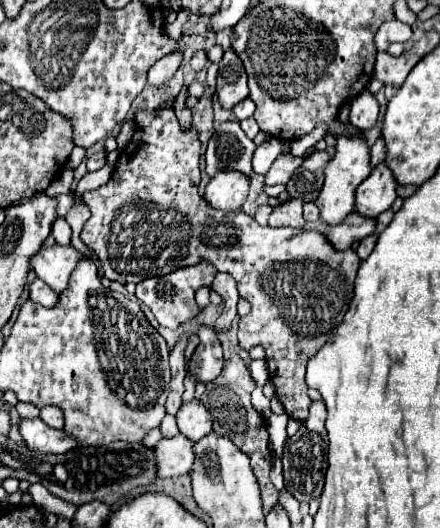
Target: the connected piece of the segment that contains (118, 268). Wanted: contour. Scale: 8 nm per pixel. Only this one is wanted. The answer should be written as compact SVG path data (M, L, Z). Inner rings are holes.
M162 110L158 114L138 112L134 120L138 126L136 134L132 142L120 152L120 160L110 182L94 192L84 194L92 216L82 228L82 242L100 258L104 276L122 284L138 284L150 276L164 276L198 262L210 262L218 272L230 274L238 284L240 296L252 304L250 314L240 318L240 346L252 348L252 344L258 344L266 350L270 382L276 388L278 400L282 402L290 418L304 422L308 418L308 406L312 404L308 386L304 382L306 362L320 350L322 344L326 344L332 330L342 322L350 306L354 278L360 266L356 250L332 248L328 238L318 230L270 228L260 226L252 216L244 212L212 210L198 194L200 140L196 130L190 128L190 132L184 132L174 110Z

